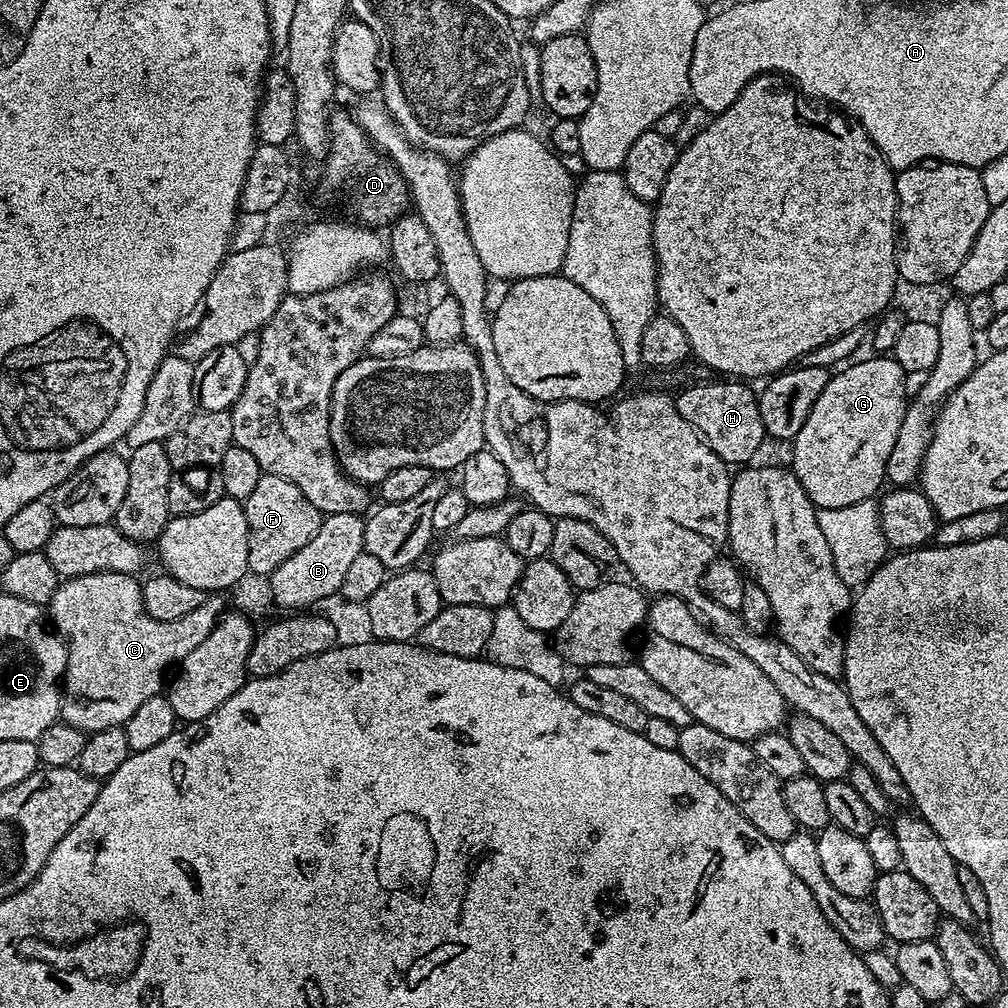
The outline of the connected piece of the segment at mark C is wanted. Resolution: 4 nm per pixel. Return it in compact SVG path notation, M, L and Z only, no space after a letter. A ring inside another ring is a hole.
M95 572L73 576L56 587L52 600L46 606L55 631L64 637L68 646L68 665L62 681L60 720L80 728L85 734L123 726L130 714L134 714L134 710L138 710L138 706L146 702L146 698L161 695L166 684L164 671L168 664L179 665L186 654L190 654L190 650L194 650L194 646L198 646L206 638L206 634L210 634L226 608L223 600L225 597L212 594L202 606L198 606L198 610L190 610L190 614L174 618L174 622L158 622L150 618L150 614L146 614L142 606L141 581L136 579L131 572Z

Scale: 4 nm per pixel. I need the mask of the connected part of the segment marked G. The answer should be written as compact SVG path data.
M888 354L871 358L857 359L829 379L792 441L794 458L790 470L817 509L871 500L880 483L885 483L890 450L898 442L898 429L902 427L910 395L904 367L896 359Z

